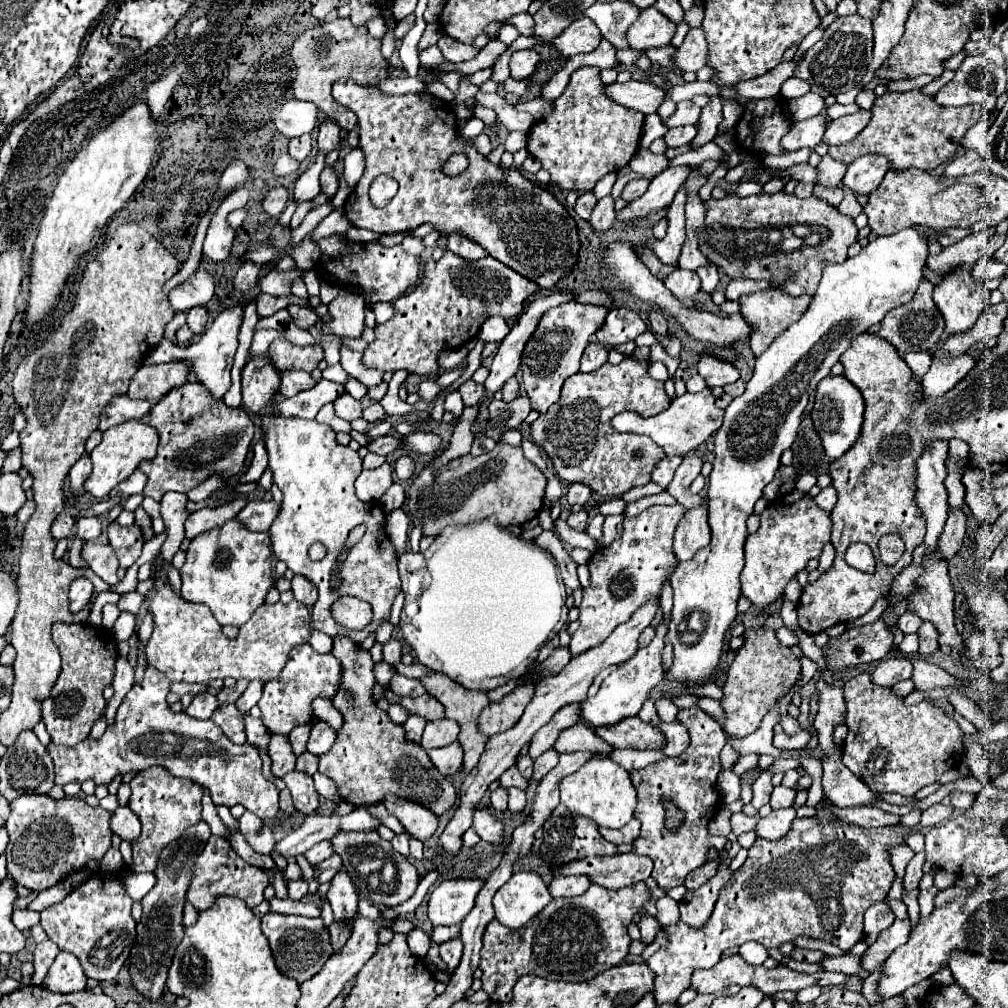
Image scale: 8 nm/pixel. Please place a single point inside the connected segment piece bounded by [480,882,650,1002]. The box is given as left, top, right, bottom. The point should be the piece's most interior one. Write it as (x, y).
(573, 939)

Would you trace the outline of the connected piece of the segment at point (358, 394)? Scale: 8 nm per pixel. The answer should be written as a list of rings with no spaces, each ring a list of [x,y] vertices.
[[[348,375],[345,389],[356,400],[361,400],[367,394],[367,387],[350,375]]]

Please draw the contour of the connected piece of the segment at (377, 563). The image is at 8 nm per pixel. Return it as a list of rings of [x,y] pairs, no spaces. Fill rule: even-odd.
[[[262,416],[262,434],[264,434],[264,444],[266,444],[266,452],[268,452],[268,468],[274,472],[274,482],[280,486],[280,490],[284,492],[284,500],[282,500],[282,510],[280,510],[280,518],[276,518],[276,522],[272,524],[272,548],[278,560],[286,562],[286,566],[294,572],[294,574],[302,574],[308,580],[312,580],[318,586],[318,600],[314,604],[312,610],[312,626],[314,630],[322,630],[328,636],[336,636],[336,634],[344,634],[344,628],[332,618],[332,604],[342,598],[342,596],[354,596],[360,600],[366,600],[372,606],[372,622],[364,628],[364,630],[354,630],[350,632],[350,638],[356,642],[362,642],[370,632],[376,632],[376,628],[380,626],[382,620],[386,620],[390,616],[390,608],[392,602],[400,590],[400,578],[398,578],[398,568],[396,568],[396,558],[394,558],[394,546],[388,540],[388,534],[384,532],[384,512],[380,508],[380,504],[366,504],[360,502],[356,492],[354,492],[354,480],[358,478],[358,474],[362,472],[362,460],[358,456],[358,452],[350,450],[348,446],[340,446],[336,442],[336,434],[330,426],[320,424],[316,420],[300,420],[300,418],[286,418],[286,416]],[[364,524],[366,526],[366,534],[364,538],[354,544],[348,552],[346,562],[342,564],[340,572],[342,572],[342,586],[338,590],[330,588],[330,572],[336,564],[336,558],[340,554],[342,544],[348,538],[348,532],[358,526]],[[312,542],[322,542],[328,550],[328,554],[320,560],[320,562],[312,562],[308,558],[308,548]]]

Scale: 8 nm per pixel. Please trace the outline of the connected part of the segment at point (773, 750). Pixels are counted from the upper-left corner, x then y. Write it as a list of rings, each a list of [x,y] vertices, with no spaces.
[[[785,691],[777,700],[773,708],[764,716],[762,724],[758,726],[756,732],[752,732],[752,736],[748,738],[742,738],[740,742],[734,742],[736,750],[740,750],[740,754],[750,754],[750,752],[756,752],[756,754],[770,754],[772,758],[780,760],[780,758],[800,758],[800,756],[810,756],[810,758],[816,758],[816,760],[824,760],[824,752],[820,746],[816,748],[802,748],[802,750],[794,750],[794,752],[782,752],[778,750],[772,739],[774,736],[773,727],[779,723],[779,702],[786,696],[789,691]]]

